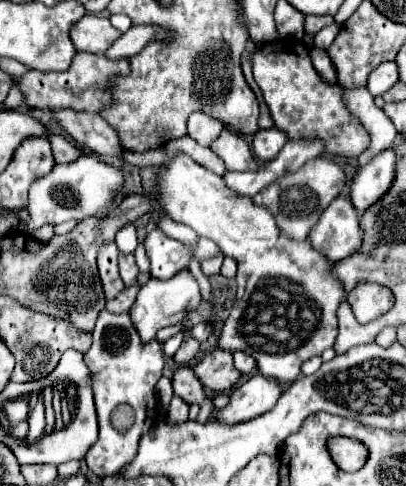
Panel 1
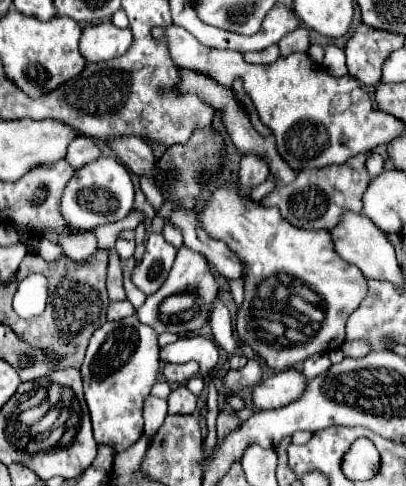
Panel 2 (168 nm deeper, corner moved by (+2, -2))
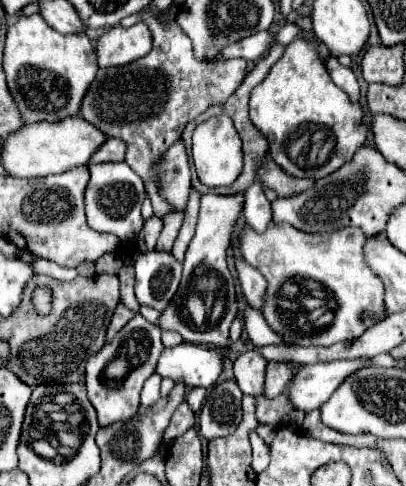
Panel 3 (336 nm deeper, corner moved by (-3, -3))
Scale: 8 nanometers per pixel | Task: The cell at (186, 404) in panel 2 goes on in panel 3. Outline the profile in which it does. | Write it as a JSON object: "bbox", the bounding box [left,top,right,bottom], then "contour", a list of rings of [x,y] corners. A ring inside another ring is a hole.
{"bbox":[164,402,196,442],"contour":[[[182,402],[182,404],[178,406],[178,410],[172,414],[172,420],[170,420],[170,424],[168,424],[166,432],[164,432],[164,440],[166,440],[166,442],[168,442],[168,440],[174,440],[176,436],[180,436],[180,434],[184,434],[188,428],[192,428],[194,422],[196,422],[194,412],[190,410],[188,402]]]}

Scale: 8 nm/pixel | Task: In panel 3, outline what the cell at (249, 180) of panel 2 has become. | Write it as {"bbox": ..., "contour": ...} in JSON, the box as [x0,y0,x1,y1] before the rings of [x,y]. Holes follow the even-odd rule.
{"bbox":[244,180,272,232],"contour":[[[258,180],[252,182],[244,192],[244,216],[248,226],[252,226],[256,232],[264,232],[264,228],[272,220],[270,202],[264,196],[264,188]]]}

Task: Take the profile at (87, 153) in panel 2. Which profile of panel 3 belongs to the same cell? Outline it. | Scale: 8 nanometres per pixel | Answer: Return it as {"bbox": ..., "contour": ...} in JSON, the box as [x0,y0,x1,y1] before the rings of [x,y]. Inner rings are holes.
{"bbox":[90,138,124,164],"contour":[[[108,138],[108,142],[98,152],[92,154],[90,164],[96,164],[96,162],[112,162],[112,160],[124,160],[124,144],[120,140]]]}

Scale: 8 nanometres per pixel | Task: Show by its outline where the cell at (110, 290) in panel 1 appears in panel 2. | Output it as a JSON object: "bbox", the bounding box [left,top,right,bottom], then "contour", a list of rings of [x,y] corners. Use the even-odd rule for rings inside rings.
{"bbox":[107,253,127,301],"contour":[[[117,253],[109,255],[109,271],[107,271],[107,289],[111,293],[111,301],[123,301],[127,295],[123,291],[123,269]]]}

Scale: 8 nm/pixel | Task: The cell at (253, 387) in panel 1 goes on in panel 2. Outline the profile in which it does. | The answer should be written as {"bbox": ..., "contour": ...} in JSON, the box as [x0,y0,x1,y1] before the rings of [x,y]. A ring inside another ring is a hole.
{"bbox":[253,369,309,411],"contour":[[[299,369],[279,371],[267,379],[263,379],[253,389],[253,405],[257,411],[261,409],[279,409],[287,403],[293,403],[303,395],[309,379]]]}

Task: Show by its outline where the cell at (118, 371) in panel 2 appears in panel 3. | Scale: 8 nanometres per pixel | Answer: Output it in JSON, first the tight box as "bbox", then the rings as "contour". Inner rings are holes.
{"bbox":[86,314,162,428],"contour":[[[136,314],[114,338],[106,342],[96,354],[86,362],[86,388],[92,406],[98,412],[98,422],[102,428],[116,422],[128,422],[138,414],[140,392],[144,382],[156,372],[156,360],[162,352],[160,328],[140,314]]]}

